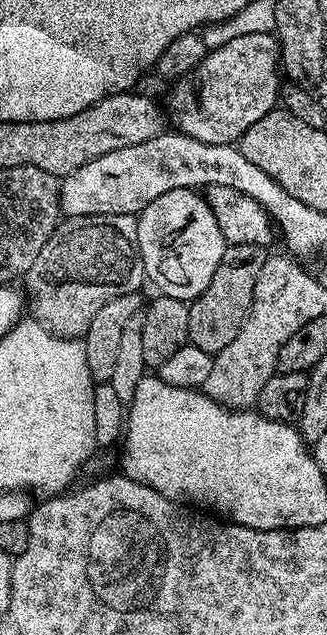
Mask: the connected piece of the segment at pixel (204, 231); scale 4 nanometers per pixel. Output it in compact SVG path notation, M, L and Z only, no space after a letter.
M194 188L164 192L137 215L137 220L138 247L149 285L151 282L165 297L187 304L199 298L208 288L228 245L205 197Z

